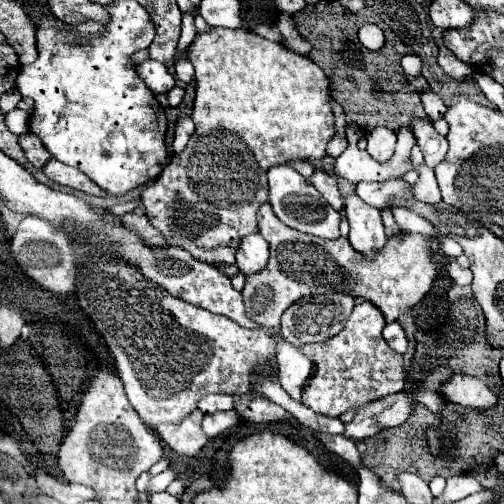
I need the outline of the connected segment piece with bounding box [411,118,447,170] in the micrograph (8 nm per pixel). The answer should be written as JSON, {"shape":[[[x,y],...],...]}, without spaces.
{"shape":[[[413,118],[411,120],[411,128],[413,128],[413,134],[417,138],[417,144],[419,144],[421,152],[425,154],[425,164],[435,170],[435,166],[447,154],[447,140],[435,132],[431,120]]]}

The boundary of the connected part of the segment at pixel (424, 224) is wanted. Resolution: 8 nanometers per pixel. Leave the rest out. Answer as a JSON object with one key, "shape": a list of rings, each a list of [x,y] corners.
{"shape":[[[393,206],[393,216],[395,216],[395,222],[399,226],[401,232],[413,232],[413,234],[427,234],[427,236],[433,236],[435,228],[425,220],[421,218],[419,214],[411,212],[409,208],[403,208],[403,206]]]}

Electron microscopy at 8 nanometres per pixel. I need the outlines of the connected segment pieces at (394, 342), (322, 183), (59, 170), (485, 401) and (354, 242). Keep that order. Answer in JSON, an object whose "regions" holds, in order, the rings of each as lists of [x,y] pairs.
{"regions":[[[[389,322],[383,328],[383,338],[385,342],[397,352],[397,354],[405,354],[407,352],[407,336],[405,330],[401,328],[399,322]]],[[[315,170],[313,176],[309,178],[309,182],[323,194],[323,198],[337,210],[341,212],[343,208],[343,198],[341,198],[341,192],[339,192],[339,186],[337,186],[337,178],[323,172],[323,170]]],[[[49,160],[43,168],[43,172],[55,182],[55,184],[61,184],[61,186],[67,186],[67,188],[73,188],[73,190],[81,190],[85,194],[93,194],[93,196],[107,196],[107,192],[103,192],[93,180],[89,180],[81,170],[75,170],[71,166],[65,166],[57,160]]],[[[453,374],[439,386],[439,394],[449,402],[457,402],[467,408],[491,408],[499,404],[497,394],[483,380],[465,374]]],[[[359,196],[345,198],[345,212],[351,226],[349,242],[351,246],[361,252],[365,258],[373,260],[373,256],[385,246],[387,236],[383,232],[381,212],[369,204],[365,204]]]]}

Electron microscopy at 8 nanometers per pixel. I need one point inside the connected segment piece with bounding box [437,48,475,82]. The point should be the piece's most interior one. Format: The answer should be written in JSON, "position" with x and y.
{"position":[447,61]}

